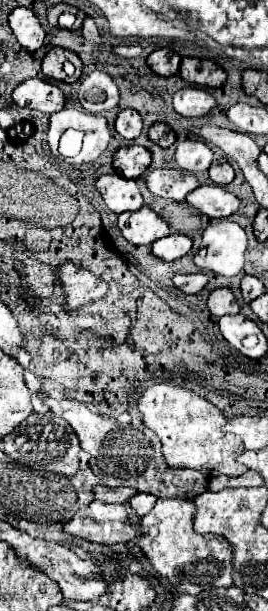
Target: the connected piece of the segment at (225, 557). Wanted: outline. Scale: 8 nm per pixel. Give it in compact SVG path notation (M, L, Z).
M159 498L153 510L141 518L141 536L135 538L141 552L153 564L153 570L161 576L169 578L173 588L181 594L199 594L201 590L211 588L229 588L233 584L233 554L231 544L213 534L197 534L193 530L193 516L195 516L195 502L187 498Z

